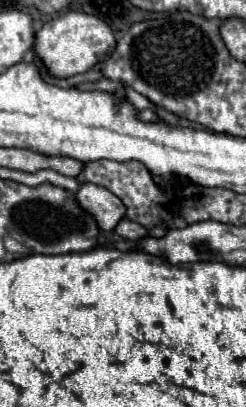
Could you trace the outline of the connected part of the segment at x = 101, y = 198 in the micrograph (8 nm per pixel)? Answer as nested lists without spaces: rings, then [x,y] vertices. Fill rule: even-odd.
[[[82,184],[76,192],[76,202],[82,210],[92,214],[100,230],[106,232],[110,232],[116,226],[116,222],[120,222],[124,216],[124,204],[110,190],[98,184]]]

